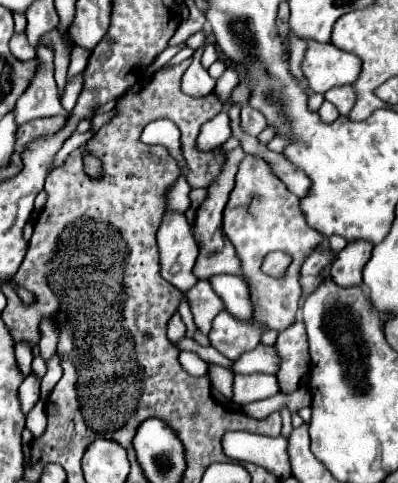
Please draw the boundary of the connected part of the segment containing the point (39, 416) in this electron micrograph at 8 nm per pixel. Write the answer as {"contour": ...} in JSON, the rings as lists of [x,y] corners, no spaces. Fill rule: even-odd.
{"contour":[[[42,399],[26,415],[26,427],[32,431],[34,437],[42,435],[42,431],[46,429],[46,413],[44,413],[44,401]]]}

